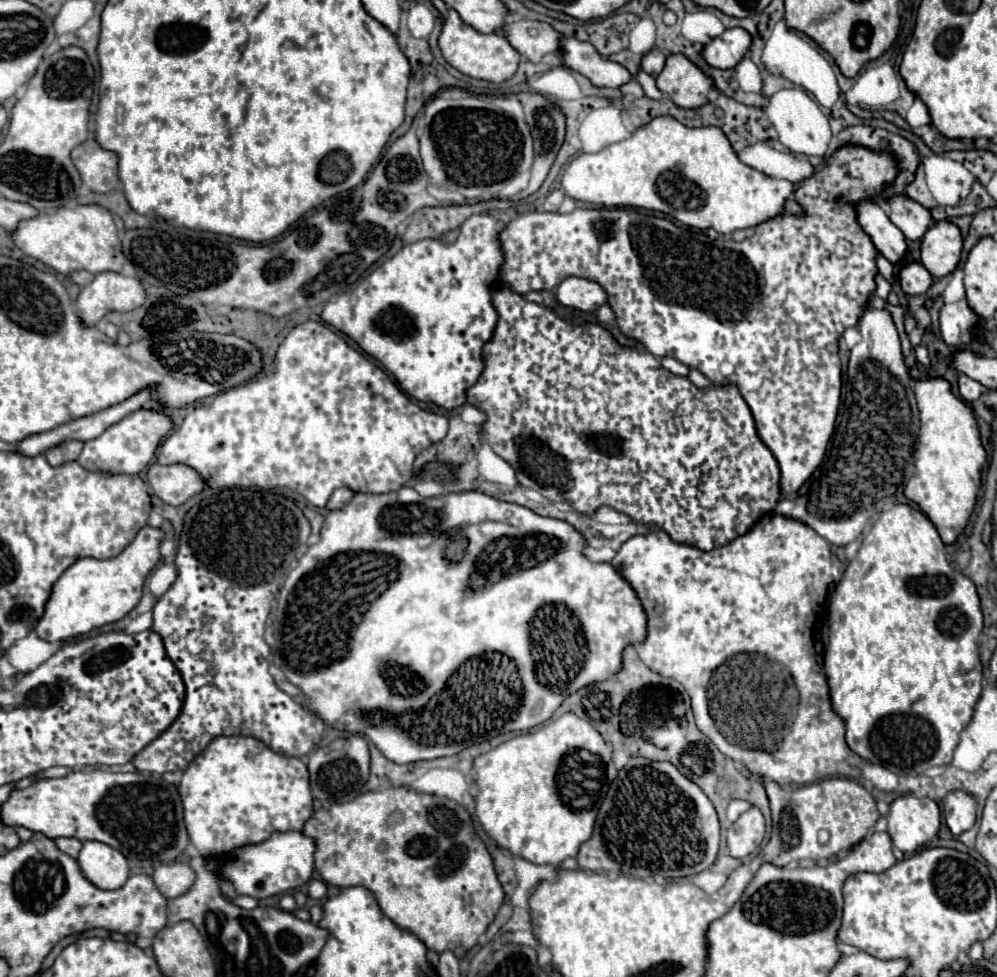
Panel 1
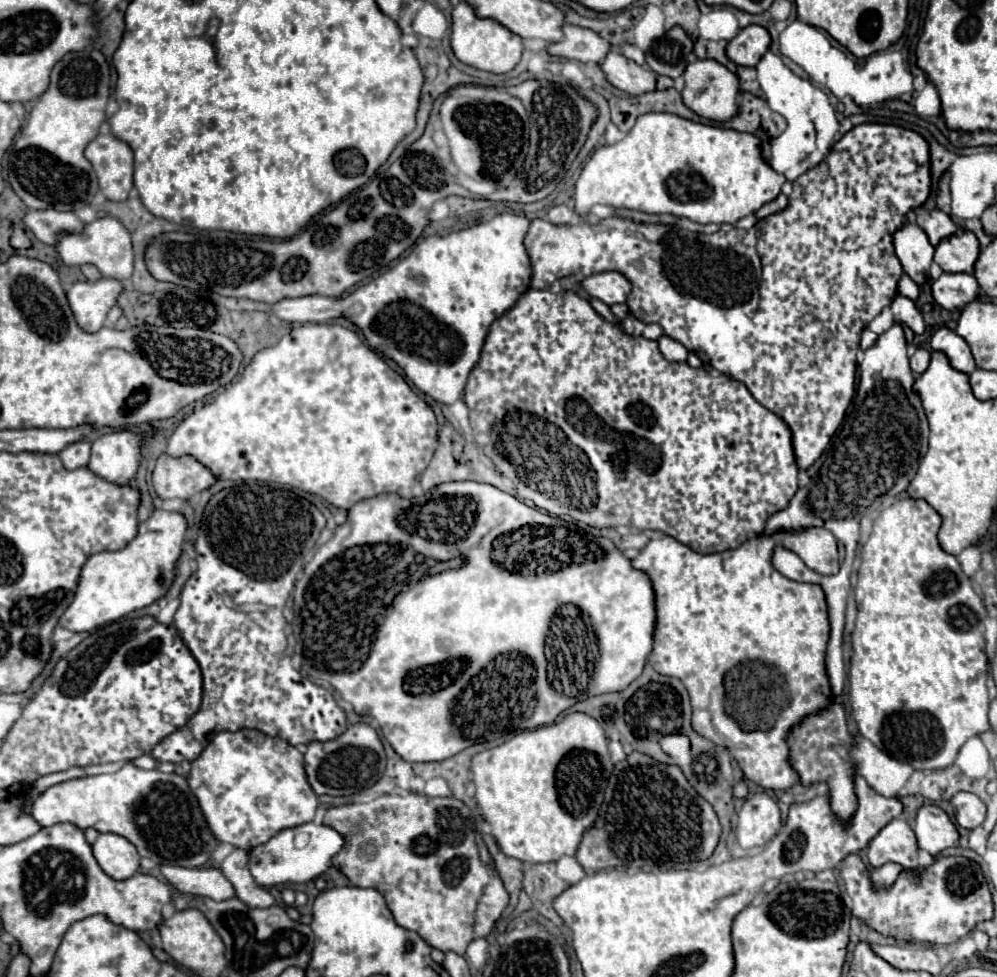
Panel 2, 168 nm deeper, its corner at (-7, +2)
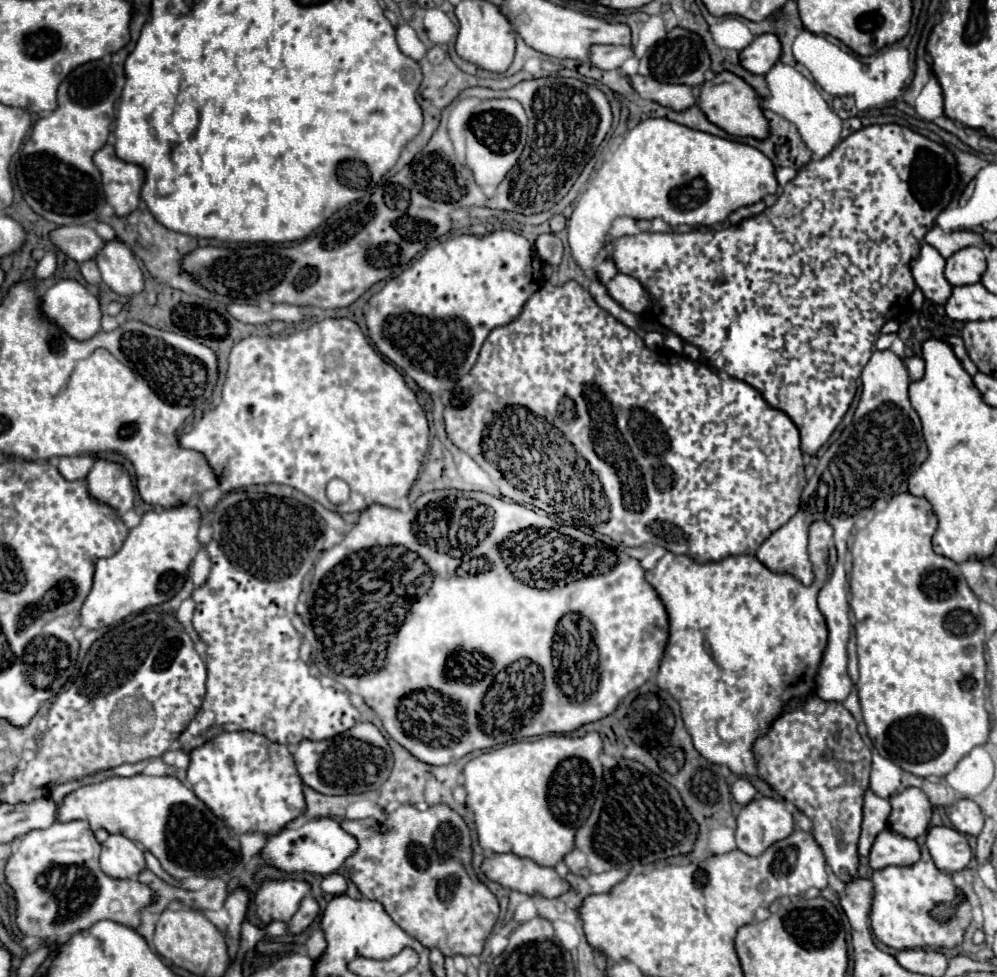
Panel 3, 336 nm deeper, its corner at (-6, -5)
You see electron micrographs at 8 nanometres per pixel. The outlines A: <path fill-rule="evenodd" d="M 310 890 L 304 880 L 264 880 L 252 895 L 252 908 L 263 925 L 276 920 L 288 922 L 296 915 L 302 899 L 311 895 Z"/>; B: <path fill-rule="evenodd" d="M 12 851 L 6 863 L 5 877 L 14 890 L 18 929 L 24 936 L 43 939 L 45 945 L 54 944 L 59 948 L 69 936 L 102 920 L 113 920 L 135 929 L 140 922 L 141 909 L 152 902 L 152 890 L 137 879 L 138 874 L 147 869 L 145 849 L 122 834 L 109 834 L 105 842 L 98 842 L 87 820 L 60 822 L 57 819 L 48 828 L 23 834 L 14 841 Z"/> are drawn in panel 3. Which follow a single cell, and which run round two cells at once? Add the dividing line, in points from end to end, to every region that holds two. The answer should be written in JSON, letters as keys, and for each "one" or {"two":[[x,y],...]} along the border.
{"A":"one","B":{"two":[[101,842],[98,857],[99,867],[112,877],[136,878]]}}

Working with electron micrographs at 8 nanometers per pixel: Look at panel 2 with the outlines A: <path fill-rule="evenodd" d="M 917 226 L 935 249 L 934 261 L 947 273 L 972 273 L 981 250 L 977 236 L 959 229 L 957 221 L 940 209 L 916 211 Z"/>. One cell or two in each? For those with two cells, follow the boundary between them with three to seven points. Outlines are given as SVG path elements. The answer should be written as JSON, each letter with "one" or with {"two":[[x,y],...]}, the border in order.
{"A":{"two":[[959,229],[945,236],[934,248]]}}

